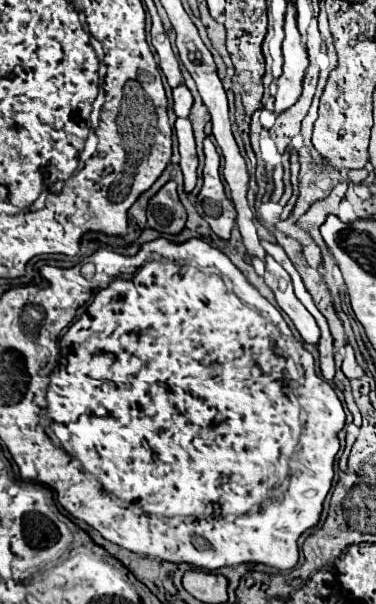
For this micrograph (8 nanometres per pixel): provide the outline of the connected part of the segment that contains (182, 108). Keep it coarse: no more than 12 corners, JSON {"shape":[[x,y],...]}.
{"shape":[[174,88],[174,112],[178,118],[188,118],[192,102],[190,90]]}

